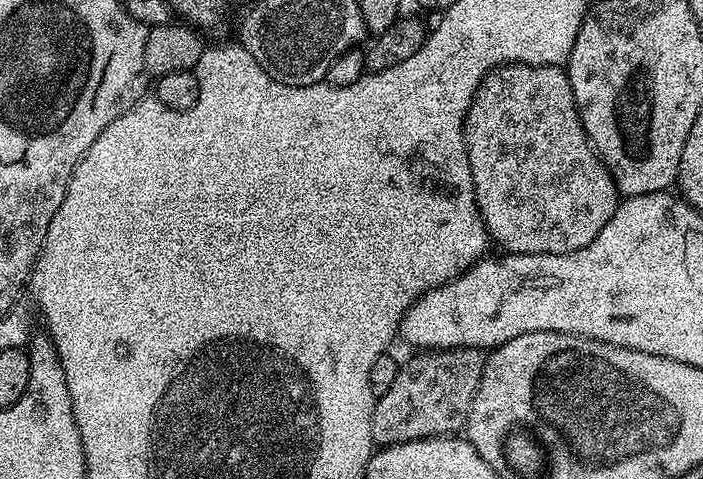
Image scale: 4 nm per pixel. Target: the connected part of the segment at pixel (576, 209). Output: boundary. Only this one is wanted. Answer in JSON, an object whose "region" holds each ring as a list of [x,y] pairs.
{"region":[[[504,64],[489,72],[480,84],[480,89],[474,94],[472,105],[468,107],[468,113],[464,119],[464,146],[470,162],[476,205],[480,211],[484,229],[488,231],[489,237],[495,243],[497,240],[504,247],[501,249],[505,253],[562,254],[563,252],[573,252],[582,246],[590,246],[590,242],[594,242],[594,238],[598,238],[598,230],[602,230],[602,226],[606,226],[606,222],[610,222],[617,204],[622,199],[620,193],[616,191],[614,178],[608,172],[607,166],[600,161],[599,154],[592,147],[592,143],[588,141],[588,135],[584,132],[580,116],[576,113],[576,103],[574,94],[570,90],[567,71],[555,64],[546,66]]]}

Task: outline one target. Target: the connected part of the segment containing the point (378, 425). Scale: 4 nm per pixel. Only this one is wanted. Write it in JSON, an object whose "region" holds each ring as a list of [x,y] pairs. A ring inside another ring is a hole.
{"region":[[[450,348],[447,350],[424,350],[412,354],[408,361],[400,364],[398,375],[390,390],[382,394],[372,405],[372,438],[377,445],[387,446],[431,440],[433,436],[452,436],[465,427],[472,412],[472,403],[484,373],[485,353],[478,348]]]}

